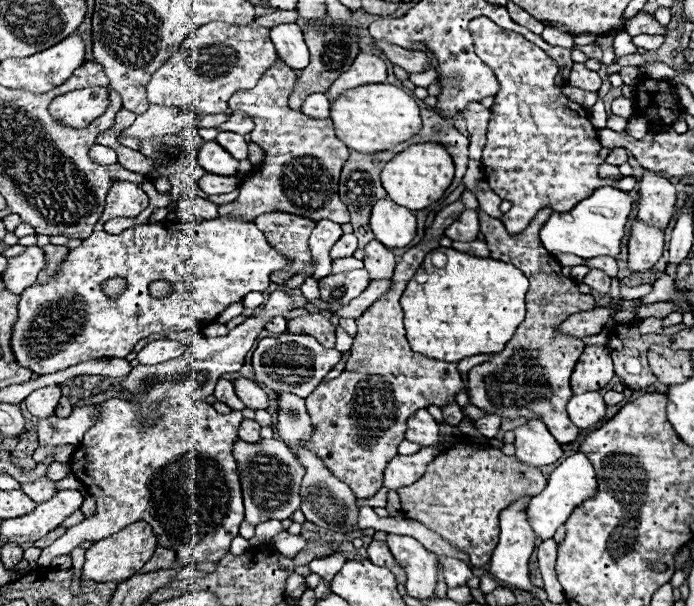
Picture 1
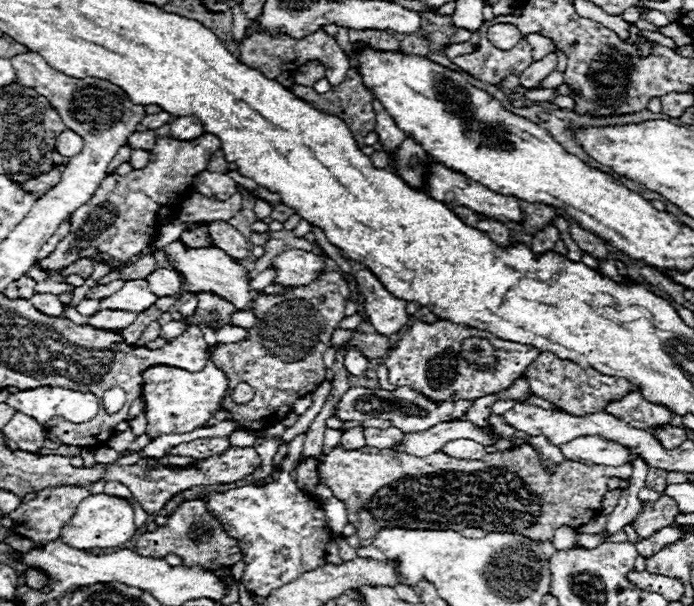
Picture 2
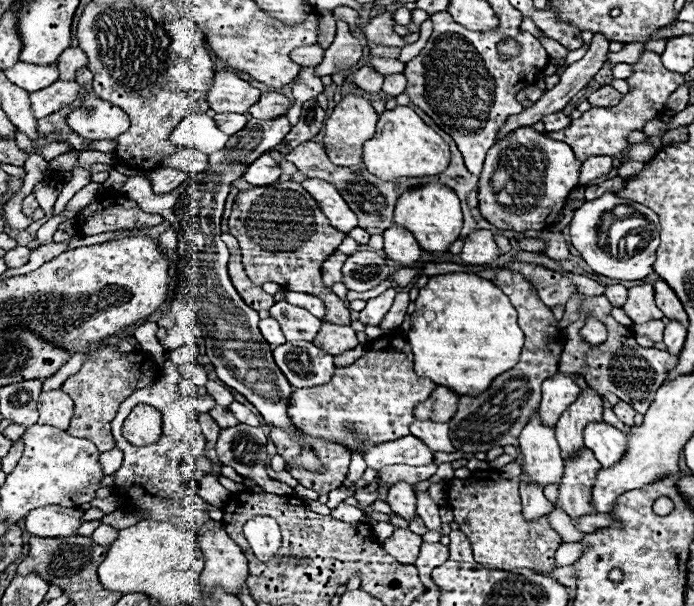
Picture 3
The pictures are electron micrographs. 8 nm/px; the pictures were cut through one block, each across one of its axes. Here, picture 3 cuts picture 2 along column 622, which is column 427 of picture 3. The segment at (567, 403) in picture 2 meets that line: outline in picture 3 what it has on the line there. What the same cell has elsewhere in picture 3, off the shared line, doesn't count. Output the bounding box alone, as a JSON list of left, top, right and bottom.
[288,332,436,450]

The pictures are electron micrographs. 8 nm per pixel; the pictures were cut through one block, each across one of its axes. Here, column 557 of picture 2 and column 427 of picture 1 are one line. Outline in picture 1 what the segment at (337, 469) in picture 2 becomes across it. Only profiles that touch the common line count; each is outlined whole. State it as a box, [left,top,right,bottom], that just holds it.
[396,436,546,568]

